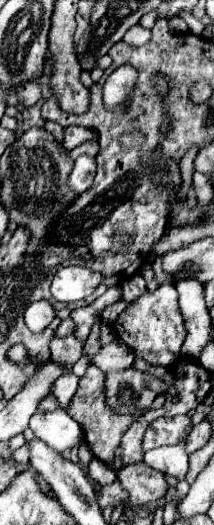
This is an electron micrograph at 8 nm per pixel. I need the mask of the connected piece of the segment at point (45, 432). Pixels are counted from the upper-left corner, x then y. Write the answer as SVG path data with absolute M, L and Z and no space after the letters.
M37 411L31 417L29 429L35 433L37 439L45 441L55 451L65 451L71 447L79 447L83 441L83 429L69 417L67 411Z

